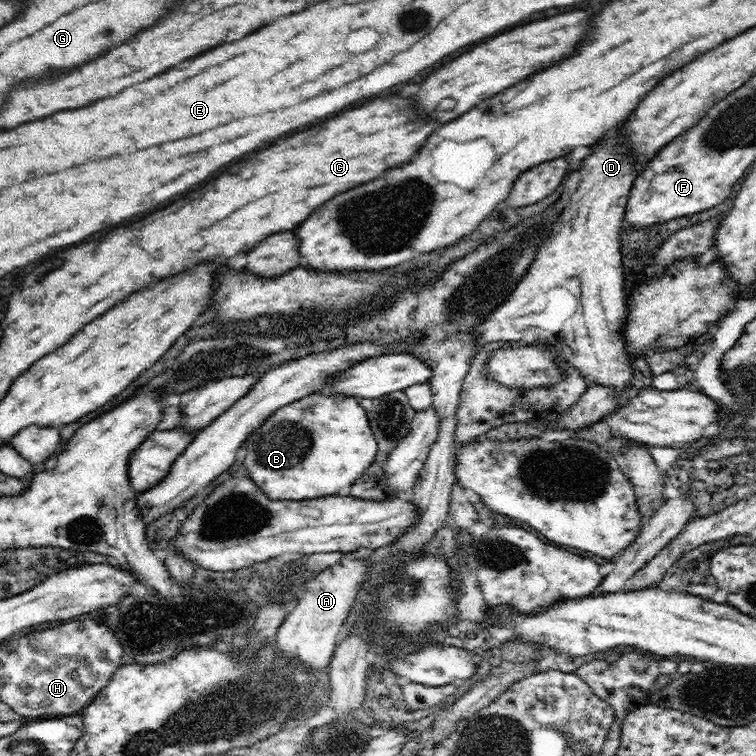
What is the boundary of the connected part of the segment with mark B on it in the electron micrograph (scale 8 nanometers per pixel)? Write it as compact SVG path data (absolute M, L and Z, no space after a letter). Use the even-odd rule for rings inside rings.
M312 394L300 402L292 402L276 410L276 414L270 414L244 440L244 466L270 500L338 495L340 490L351 488L356 478L374 462L377 442L360 399L344 395L342 400L336 400L334 396L341 395Z

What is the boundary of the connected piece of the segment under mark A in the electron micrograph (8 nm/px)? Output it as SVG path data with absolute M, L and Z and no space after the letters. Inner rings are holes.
M366 550L359 554L357 559L349 558L345 553L333 566L328 566L320 571L314 578L309 578L302 596L295 601L296 608L286 616L280 626L276 638L276 648L289 656L298 658L304 667L310 670L323 670L331 662L336 636L340 634L340 628L346 622L348 613L355 600L361 599L358 595L360 585L365 580L368 570L369 553Z

